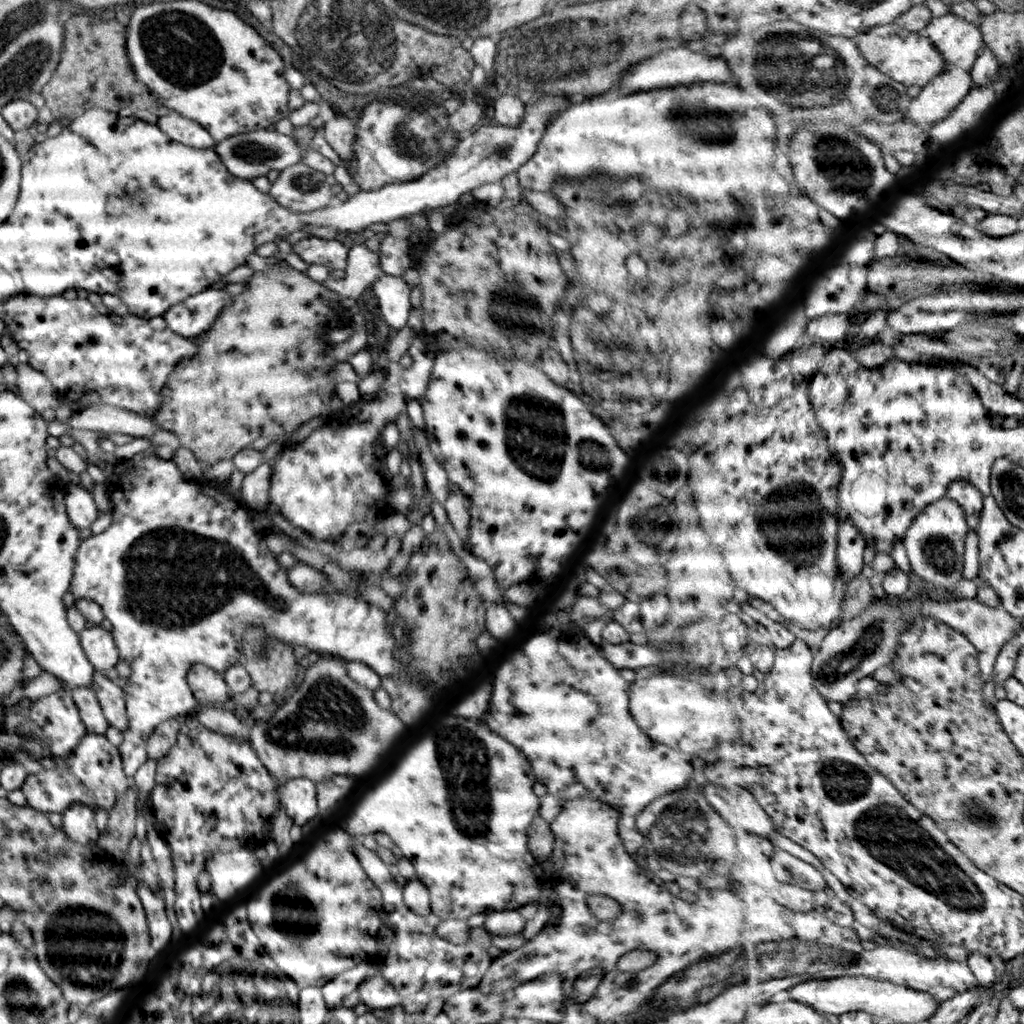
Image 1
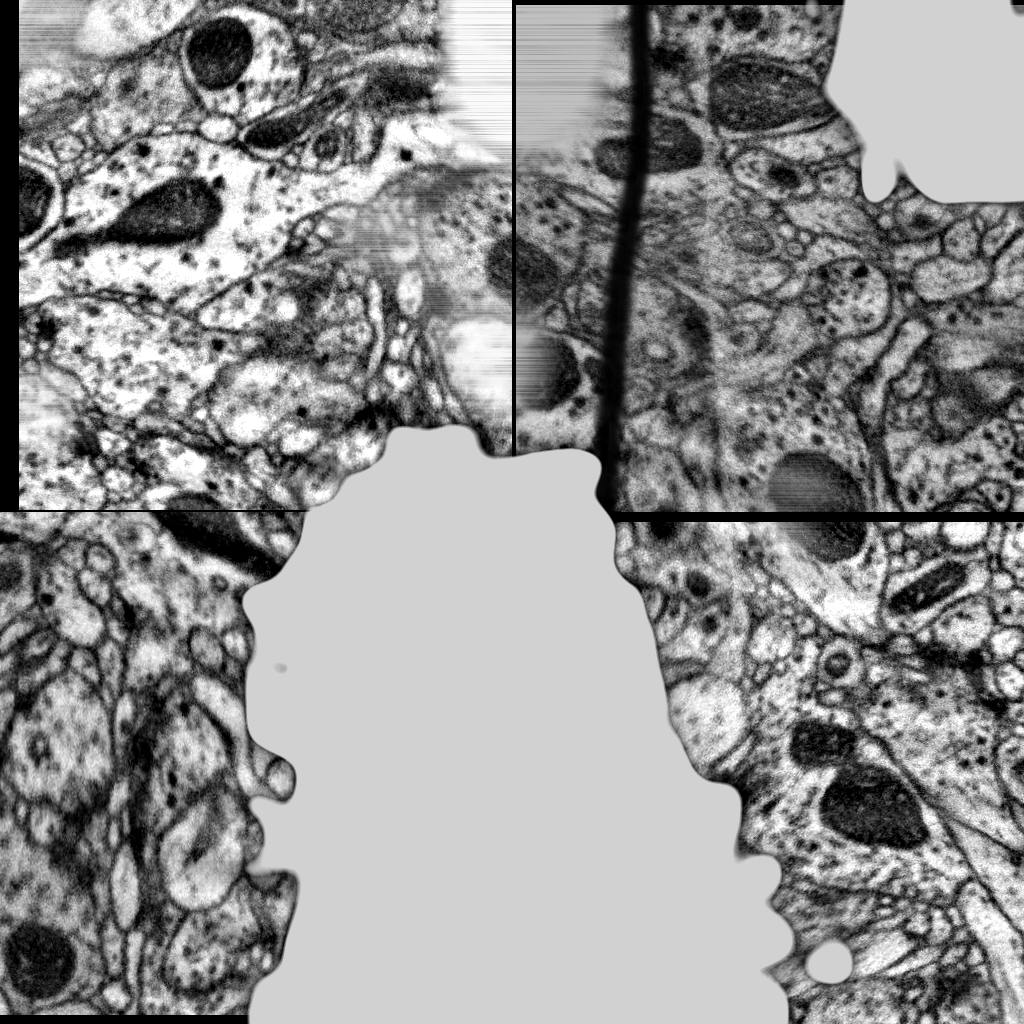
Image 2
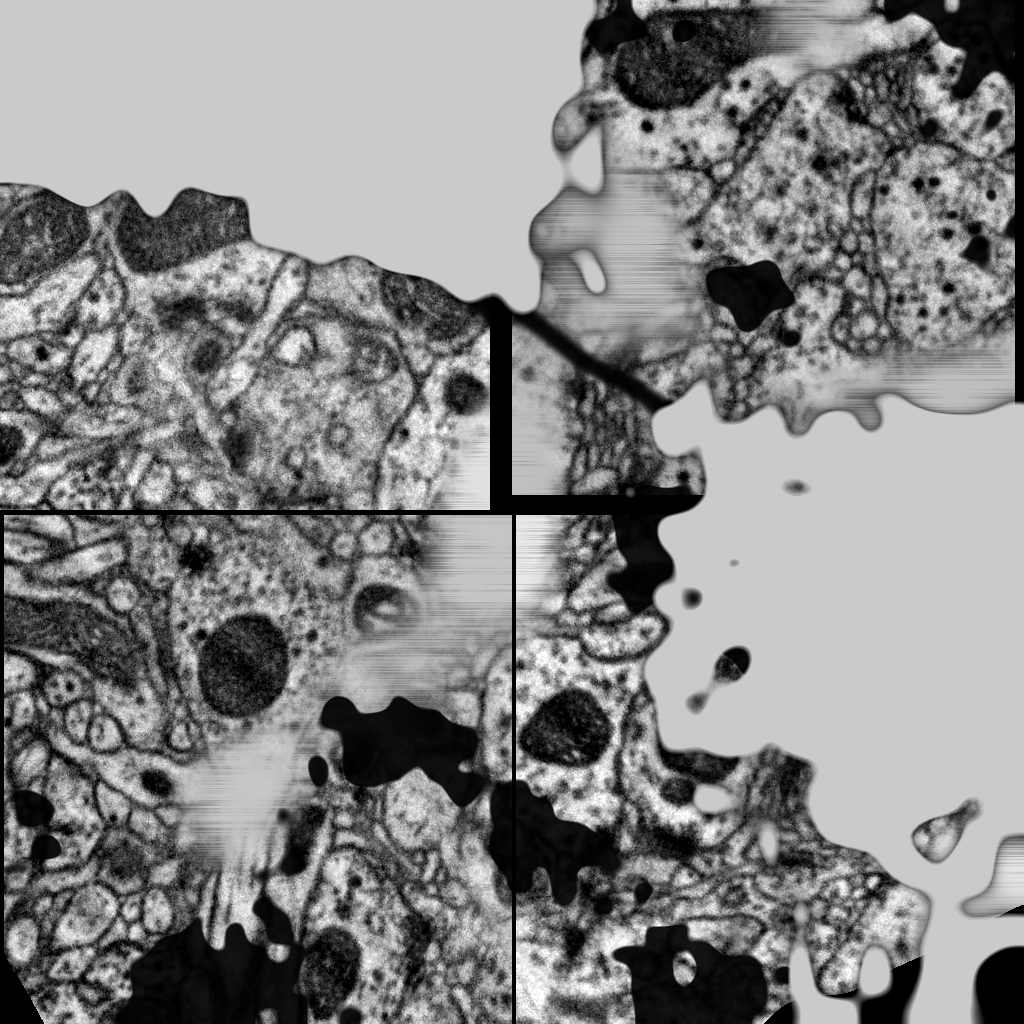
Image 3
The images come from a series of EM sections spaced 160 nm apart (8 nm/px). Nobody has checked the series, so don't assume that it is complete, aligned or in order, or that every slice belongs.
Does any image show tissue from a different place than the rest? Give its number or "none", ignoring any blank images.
none

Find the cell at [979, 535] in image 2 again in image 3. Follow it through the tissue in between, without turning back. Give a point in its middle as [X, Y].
[104, 735]

